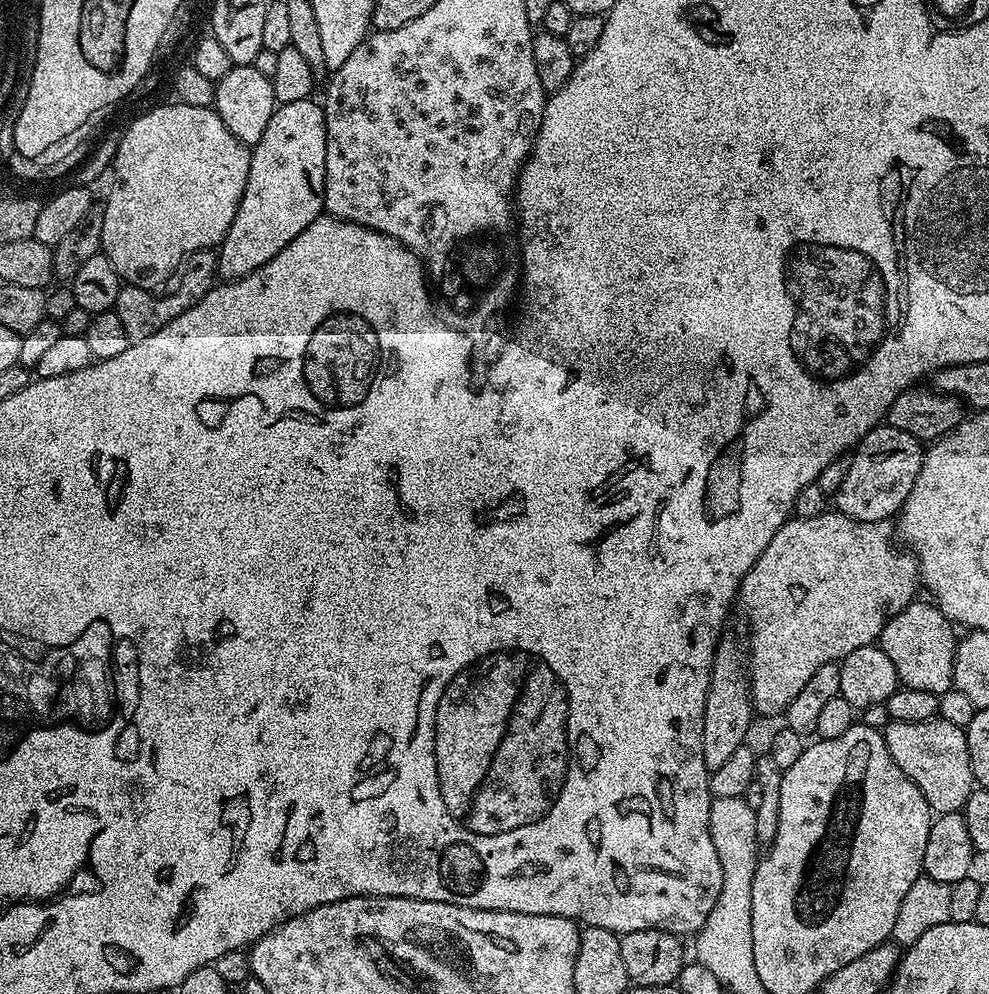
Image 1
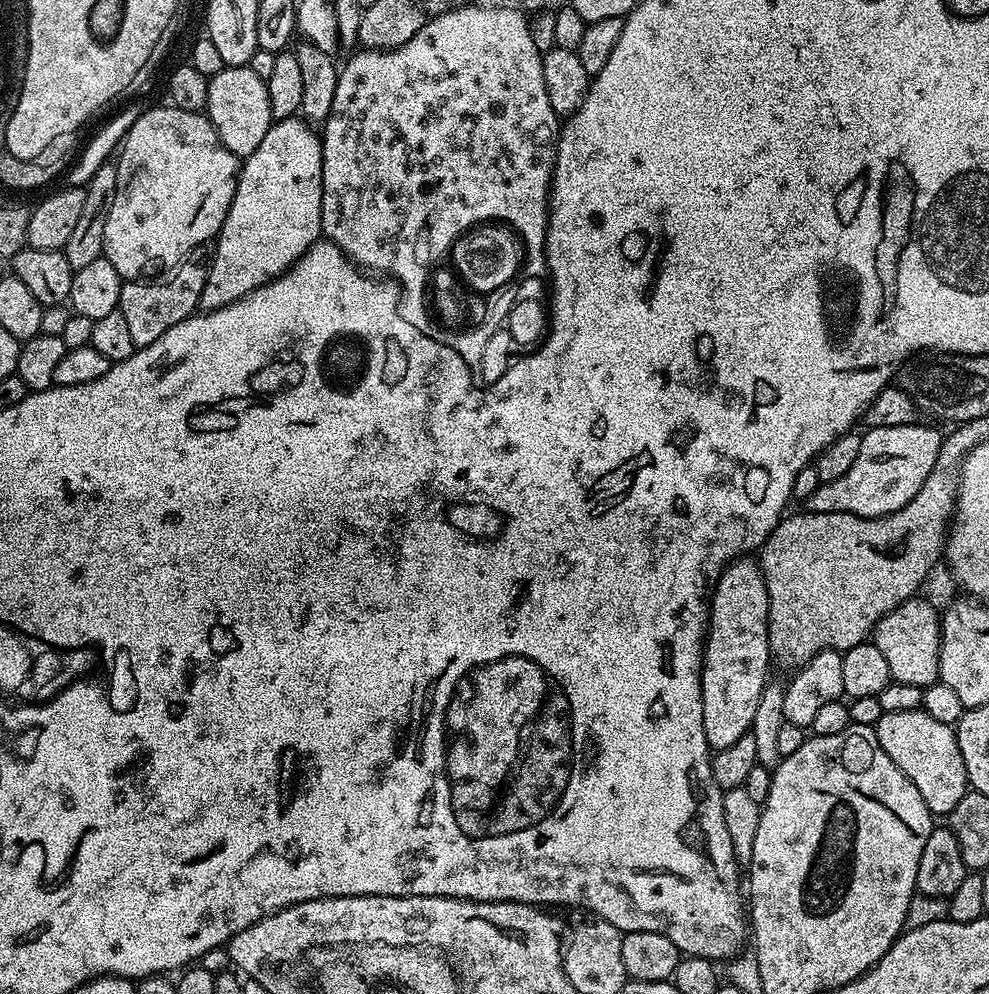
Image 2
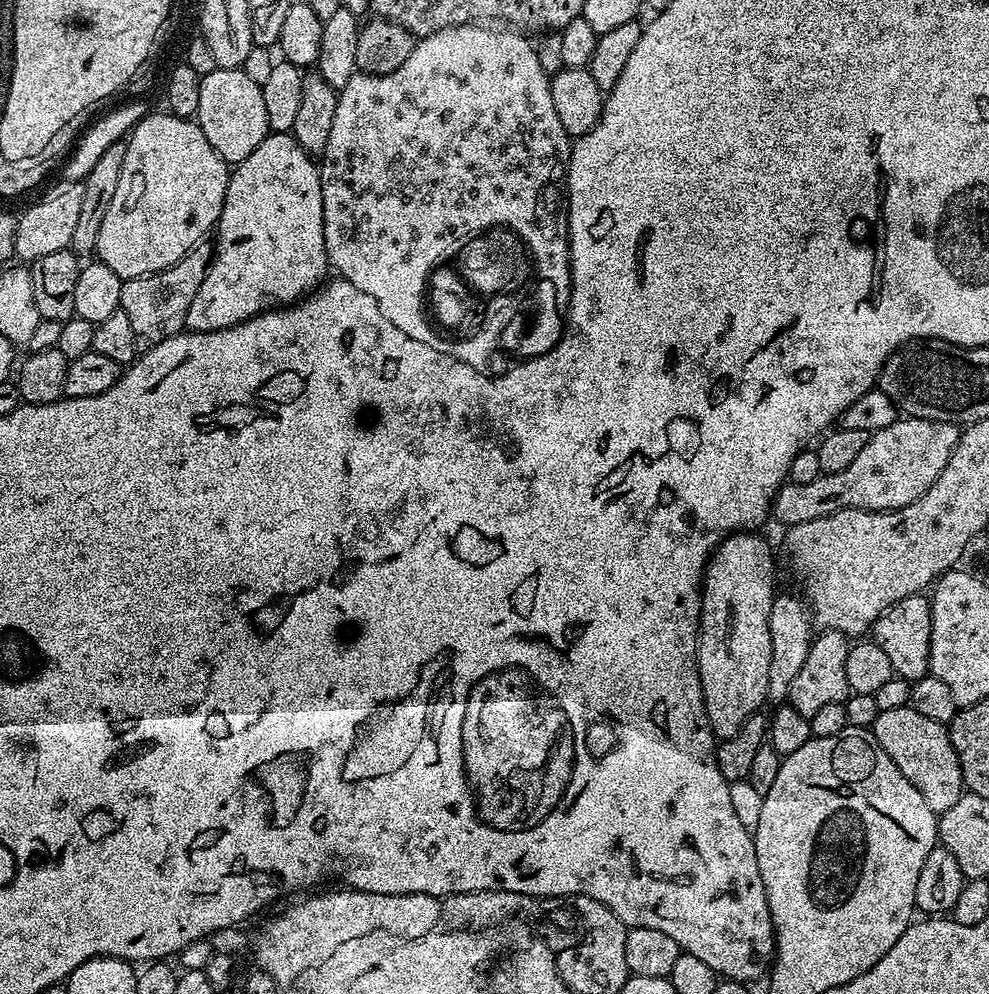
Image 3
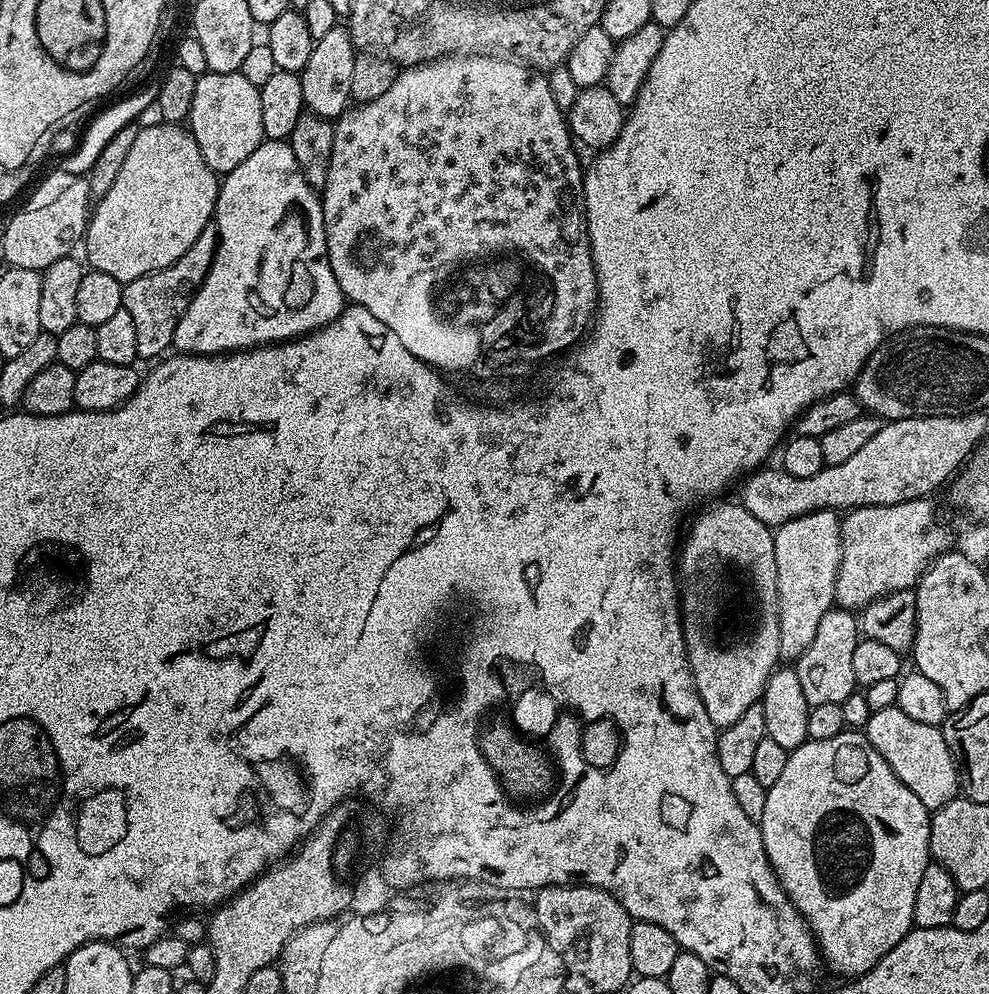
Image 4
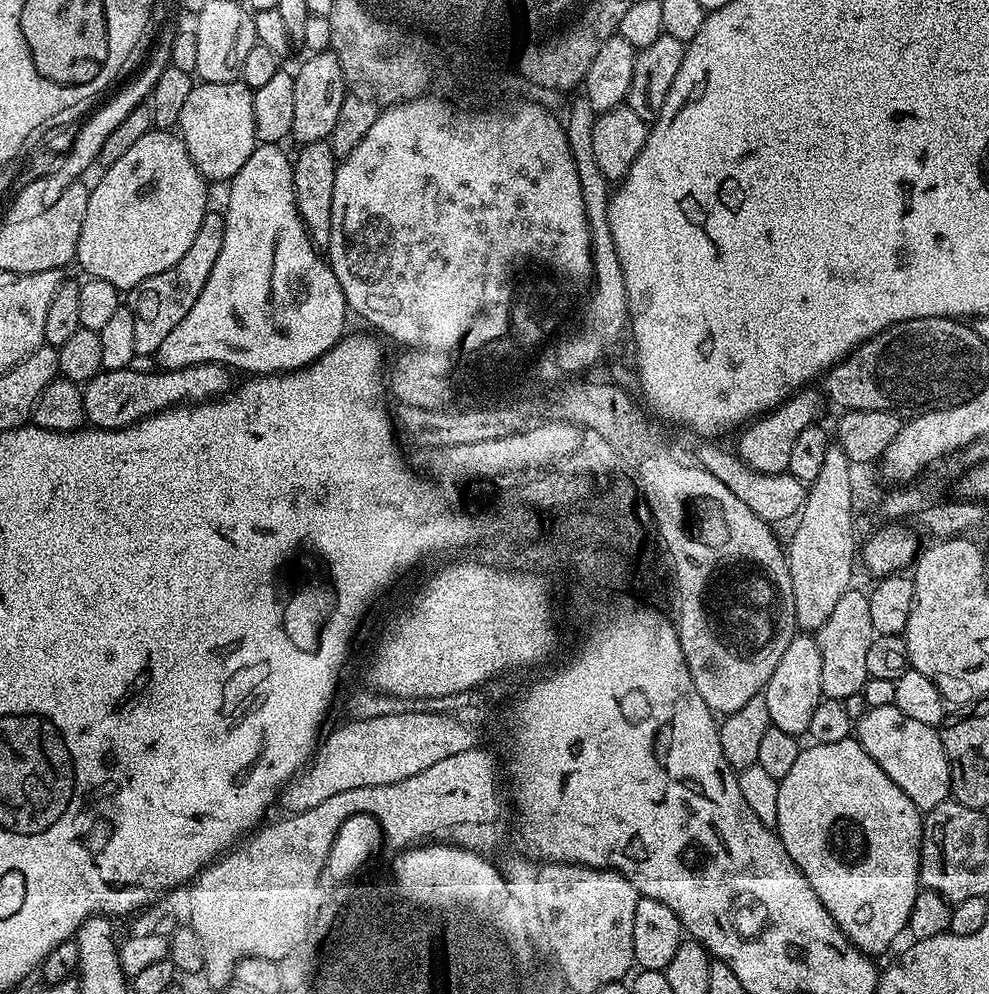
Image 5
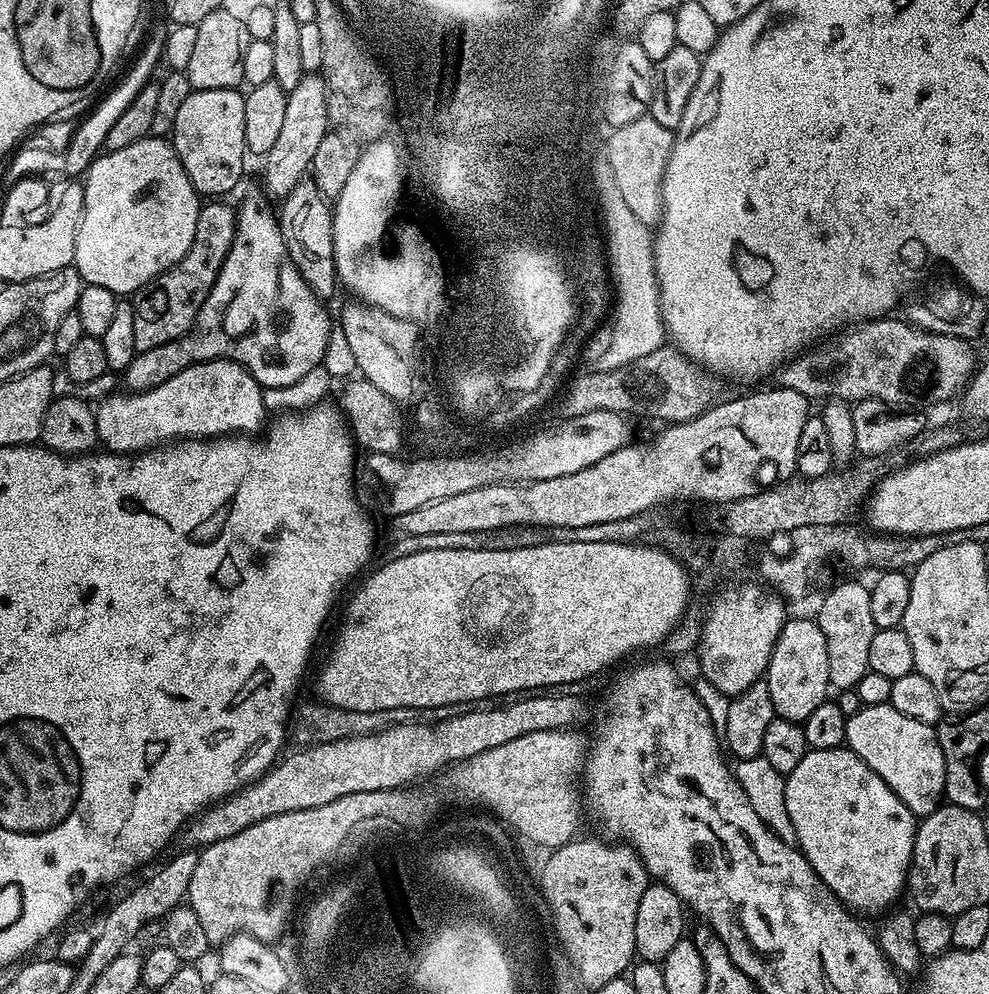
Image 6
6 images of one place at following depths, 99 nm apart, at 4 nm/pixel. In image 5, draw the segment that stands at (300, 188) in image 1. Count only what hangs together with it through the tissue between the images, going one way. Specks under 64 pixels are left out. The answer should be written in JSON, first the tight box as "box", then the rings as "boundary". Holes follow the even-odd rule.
{"box":[154,143,350,374],"boundary":[[[257,143],[256,149],[246,158],[246,166],[234,174],[228,188],[228,208],[223,209],[224,225],[226,234],[222,242],[222,251],[218,254],[218,262],[214,262],[214,270],[210,270],[210,278],[206,278],[206,286],[202,294],[198,294],[198,302],[190,306],[190,314],[166,334],[162,341],[162,346],[154,353],[154,360],[157,360],[161,369],[173,372],[189,368],[191,364],[222,364],[229,369],[241,368],[244,374],[275,374],[278,372],[292,372],[296,368],[305,368],[307,364],[314,363],[319,356],[326,354],[345,335],[344,319],[350,316],[350,309],[346,298],[342,294],[342,286],[338,278],[331,270],[327,259],[322,258],[318,253],[317,245],[312,243],[312,237],[308,235],[308,230],[304,226],[304,219],[300,216],[300,211],[296,205],[296,195],[294,194],[294,178],[292,177],[292,160],[284,153],[285,149],[278,144]]]}

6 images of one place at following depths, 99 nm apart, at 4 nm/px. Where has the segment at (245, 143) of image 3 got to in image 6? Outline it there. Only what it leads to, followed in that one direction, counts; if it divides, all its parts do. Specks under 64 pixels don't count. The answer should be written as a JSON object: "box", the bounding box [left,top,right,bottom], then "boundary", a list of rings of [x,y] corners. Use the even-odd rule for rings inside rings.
{"box":[170,88,246,198],"boundary":[[[234,88],[194,90],[182,102],[170,133],[175,148],[194,190],[204,198],[224,198],[244,172],[246,134],[245,93]]]}

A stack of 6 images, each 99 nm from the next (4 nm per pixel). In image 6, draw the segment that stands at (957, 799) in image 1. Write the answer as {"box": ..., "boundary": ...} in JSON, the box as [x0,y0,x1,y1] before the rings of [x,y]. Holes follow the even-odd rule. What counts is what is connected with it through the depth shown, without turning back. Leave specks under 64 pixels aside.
{"box":[844,703,946,818],"boundary":[[[890,703],[870,704],[861,707],[858,714],[848,717],[844,744],[854,754],[858,754],[858,758],[862,758],[862,762],[866,762],[866,766],[870,766],[870,770],[874,770],[874,774],[878,774],[878,778],[882,778],[882,782],[894,790],[894,794],[898,794],[900,801],[912,811],[913,816],[923,818],[940,807],[944,795],[946,762],[942,758],[942,746],[933,725],[918,722],[918,718],[906,718],[902,710],[894,710]]]}

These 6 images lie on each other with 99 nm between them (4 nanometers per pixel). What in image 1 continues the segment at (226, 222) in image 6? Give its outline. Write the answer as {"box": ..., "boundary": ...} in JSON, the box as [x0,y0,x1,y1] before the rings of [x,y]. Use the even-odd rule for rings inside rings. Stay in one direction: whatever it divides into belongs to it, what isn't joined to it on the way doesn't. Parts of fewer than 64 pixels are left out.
{"box":[115,250,218,344],"boundary":[[[205,250],[203,252],[193,252],[190,257],[190,263],[192,263],[192,269],[189,270],[188,273],[185,274],[184,277],[180,280],[180,285],[177,286],[176,289],[173,290],[173,292],[168,292],[165,294],[165,296],[156,296],[160,294],[153,294],[149,289],[147,288],[139,288],[138,286],[134,286],[133,284],[124,284],[123,287],[121,287],[120,293],[118,294],[118,298],[116,299],[116,306],[115,311],[118,314],[118,318],[122,318],[122,327],[126,329],[126,338],[128,339],[129,344],[137,344],[138,342],[142,342],[142,338],[150,338],[154,334],[158,334],[158,330],[162,330],[162,326],[166,326],[169,324],[174,318],[178,318],[183,312],[186,310],[190,310],[190,306],[194,306],[197,304],[198,301],[200,301],[201,298],[205,296],[209,290],[214,287],[214,285],[217,283],[218,280],[218,256],[215,251],[212,250]]]}

